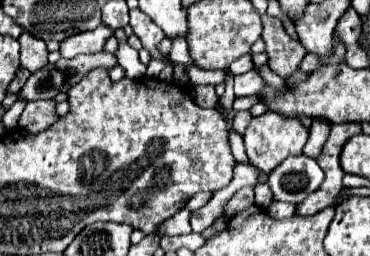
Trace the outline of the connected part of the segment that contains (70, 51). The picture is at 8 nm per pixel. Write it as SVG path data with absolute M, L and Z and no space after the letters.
M99 25L95 31L79 33L71 39L65 39L61 43L61 57L71 59L79 53L99 53L99 51L103 51L103 45L111 35L113 35L113 31L107 25Z

